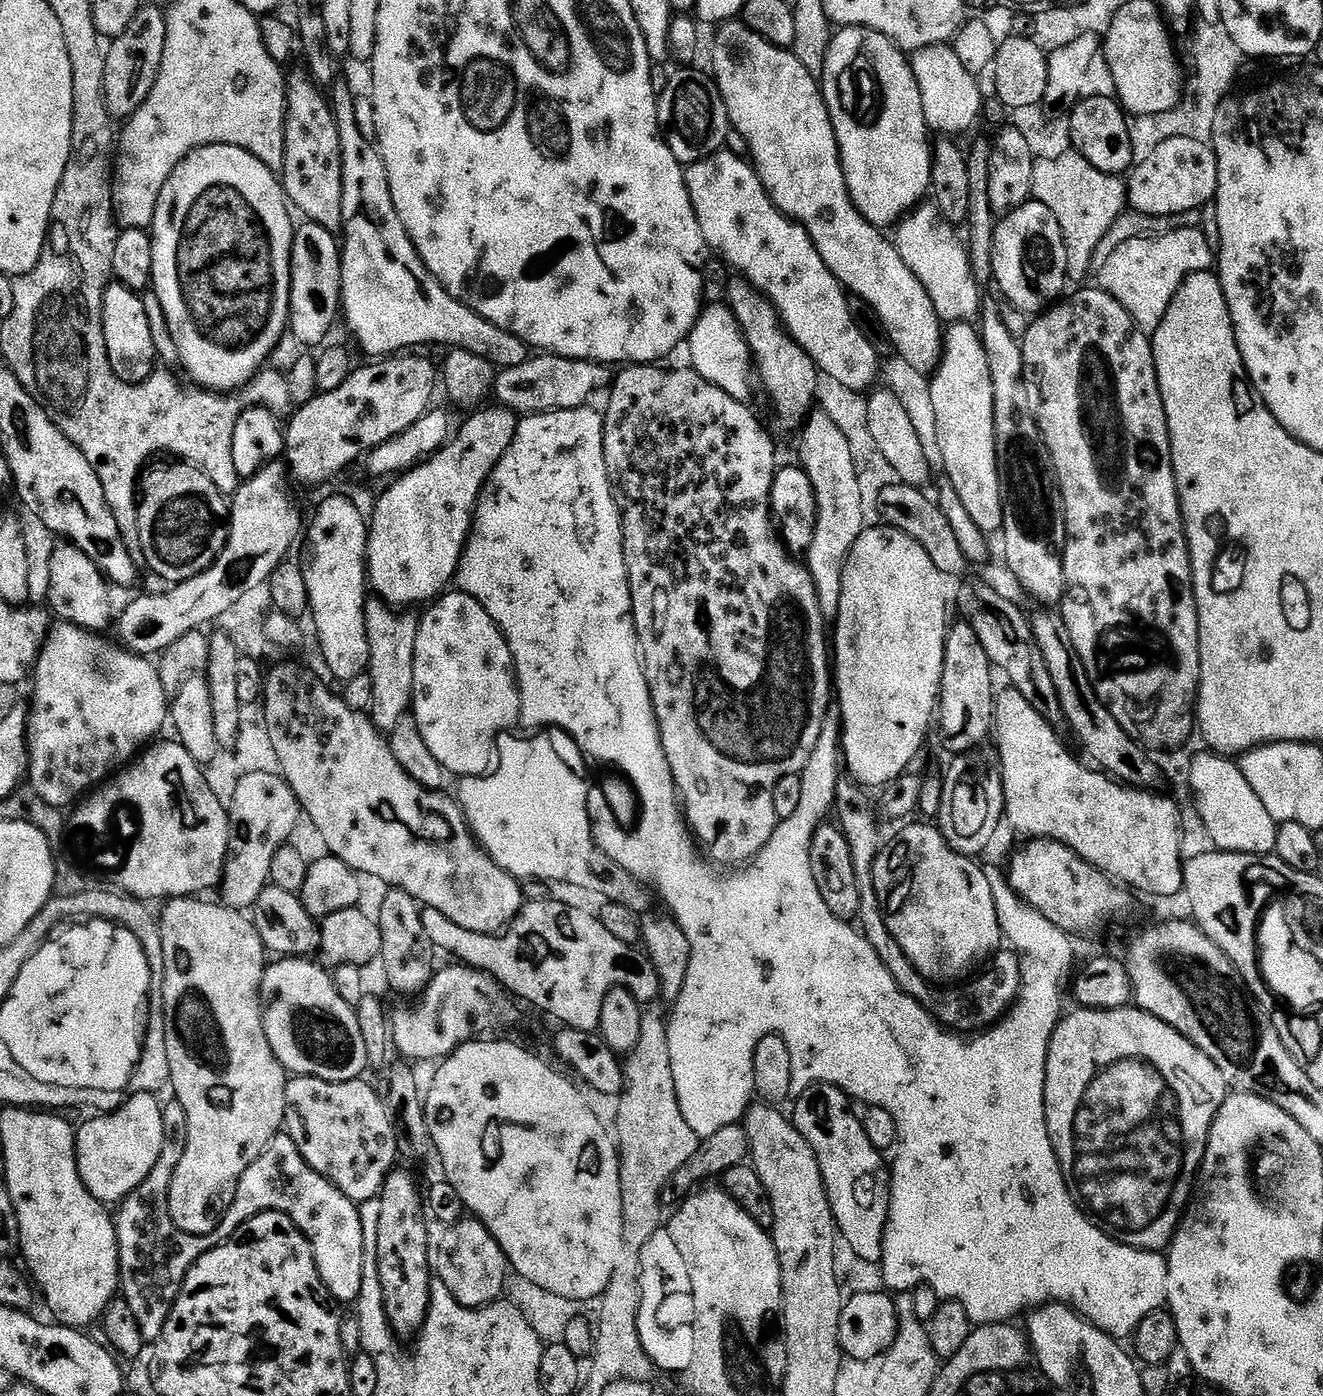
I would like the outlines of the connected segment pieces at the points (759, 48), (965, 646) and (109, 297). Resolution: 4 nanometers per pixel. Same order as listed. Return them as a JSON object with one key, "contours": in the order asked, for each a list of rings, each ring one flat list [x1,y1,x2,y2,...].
{"contours":[[[733,18,731,20,725,20,723,24,715,29,715,32,716,41,712,44,712,68,710,67,710,72,715,79,716,88,720,92,720,97,724,99,724,105,728,111,728,123,734,129,735,135,737,132,748,143,749,154,747,153,747,155,750,157,751,163,756,169,756,174,760,177,760,181,764,183,764,189,767,190,768,197,772,199,772,203,776,205,776,209,779,212,783,212,789,220,796,221,796,223,801,224,808,231,808,236,814,242,814,246,818,250,822,262,826,262,828,271,834,274,837,282,843,284,845,289,853,297,855,297,854,295,861,296,876,311,877,318,881,320,879,323,882,325,883,331,887,333,895,355,905,359,906,362,910,362,910,365,914,366,915,370,925,374,935,373,942,353,942,321,936,315,936,307,932,305,930,294,923,288,923,284,919,281,919,278,912,273,910,266,906,266,906,262,902,258,900,251,897,250,895,243,889,237,887,240,884,237,885,233,881,229,875,228,853,206,852,199,848,193,848,187,844,181,844,171,840,165,840,147,836,144,836,135,832,129,832,119,828,113,828,107,824,105,824,94,818,80,807,72,806,66,799,61,795,52,772,44,765,36,755,32,749,24,745,24,743,19]],[[953,623,949,627,944,642,944,661,948,663,948,672,942,670,940,687,944,689,944,700,960,700,960,704,948,704,948,712,944,712,944,744,948,744,947,755,955,756,969,753,978,745,984,735,989,735,990,721,994,716,994,708,989,703,984,691,990,685,990,667,986,651,978,639,971,623]],[[119,282,109,283,104,290,104,338,108,361,114,374,127,384,140,384,152,375,156,364,157,337,151,330,144,301,137,293]]]}

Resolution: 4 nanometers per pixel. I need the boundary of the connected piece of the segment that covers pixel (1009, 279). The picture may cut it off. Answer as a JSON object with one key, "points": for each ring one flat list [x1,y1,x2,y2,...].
{"points":[[1033,198,1018,210,1011,212,1009,216,1003,217,995,225,993,234,993,274,995,276,995,287,1000,287,1001,294,999,293,999,295,1005,301,1008,299,1020,312,1043,313,1065,295,1064,287,1070,282,1064,235,1061,234,1058,226,1058,218,1054,218,1054,214,1050,214,1050,210,1045,204,1041,204,1039,200]]}

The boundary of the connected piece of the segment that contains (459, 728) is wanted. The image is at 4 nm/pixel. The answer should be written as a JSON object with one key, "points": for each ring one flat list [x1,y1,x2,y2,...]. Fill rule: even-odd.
{"points":[[448,590,428,610,420,620,416,641,412,644,410,712,416,717,418,730,422,732,430,754,434,754,448,773,458,778,461,772,481,772,484,769,493,732,515,720,516,699,520,697,520,690,507,638,473,596,459,590]]}

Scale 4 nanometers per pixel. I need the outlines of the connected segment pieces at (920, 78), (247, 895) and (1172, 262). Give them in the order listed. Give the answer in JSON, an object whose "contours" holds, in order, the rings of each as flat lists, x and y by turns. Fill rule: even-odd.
{"contours":[[[935,44,919,48,917,52,911,53,910,63,912,73,918,82,918,90,922,94,922,110,928,123,929,129,935,124,940,124,940,134,945,137,955,137,955,132,964,132,980,116,980,88,976,85,977,77,972,75,966,68,964,62,960,60,955,47,948,44]],[[253,770,242,777,230,792,228,822,231,859,225,865,222,881,222,900,230,908,248,910,257,903,270,884,271,862,275,852,292,840,292,831,296,823,302,820,302,809,292,787,284,781,283,775,273,772]],[[1200,228,1174,230,1173,233,1162,233,1160,235,1144,236,1134,238,1124,245,1120,245,1110,257,1103,257,1100,268,1099,287,1108,292,1120,303,1133,318,1135,327,1139,331,1149,334,1156,332,1182,282,1190,274,1195,272,1207,272,1214,264,1214,244,1203,236]]]}

